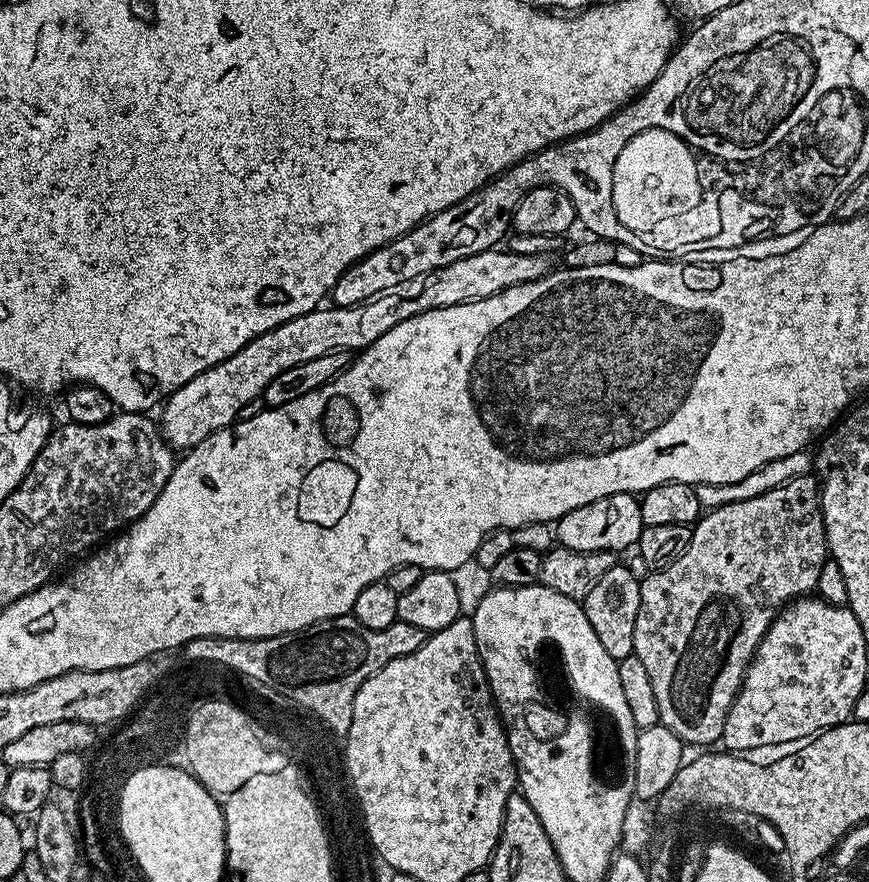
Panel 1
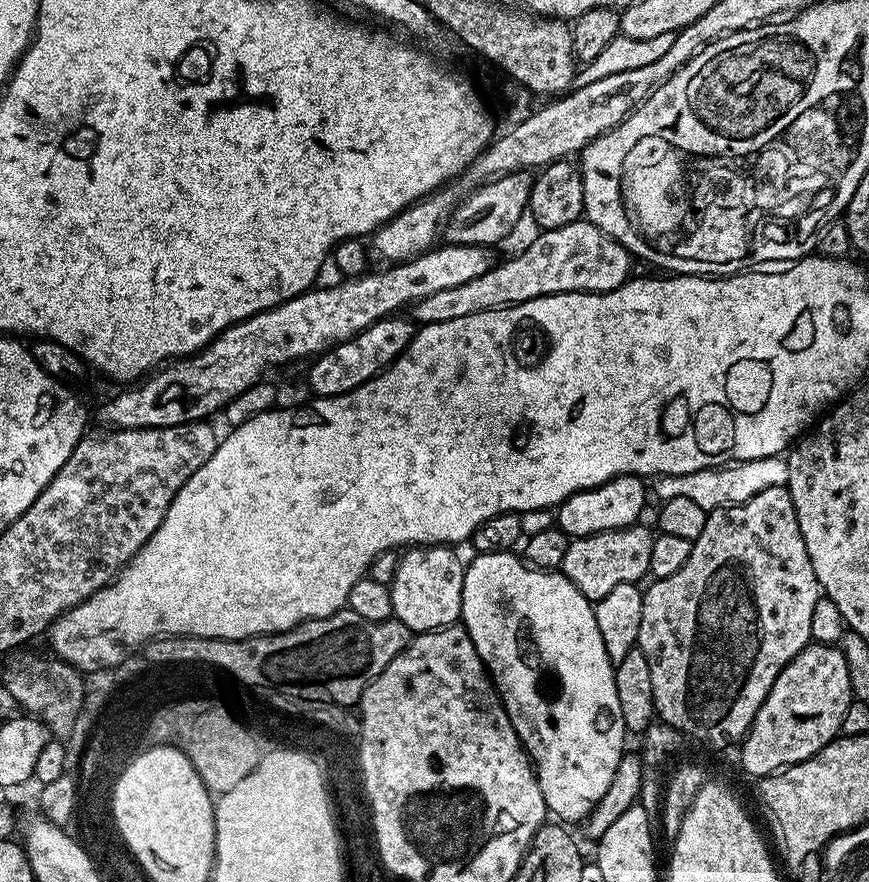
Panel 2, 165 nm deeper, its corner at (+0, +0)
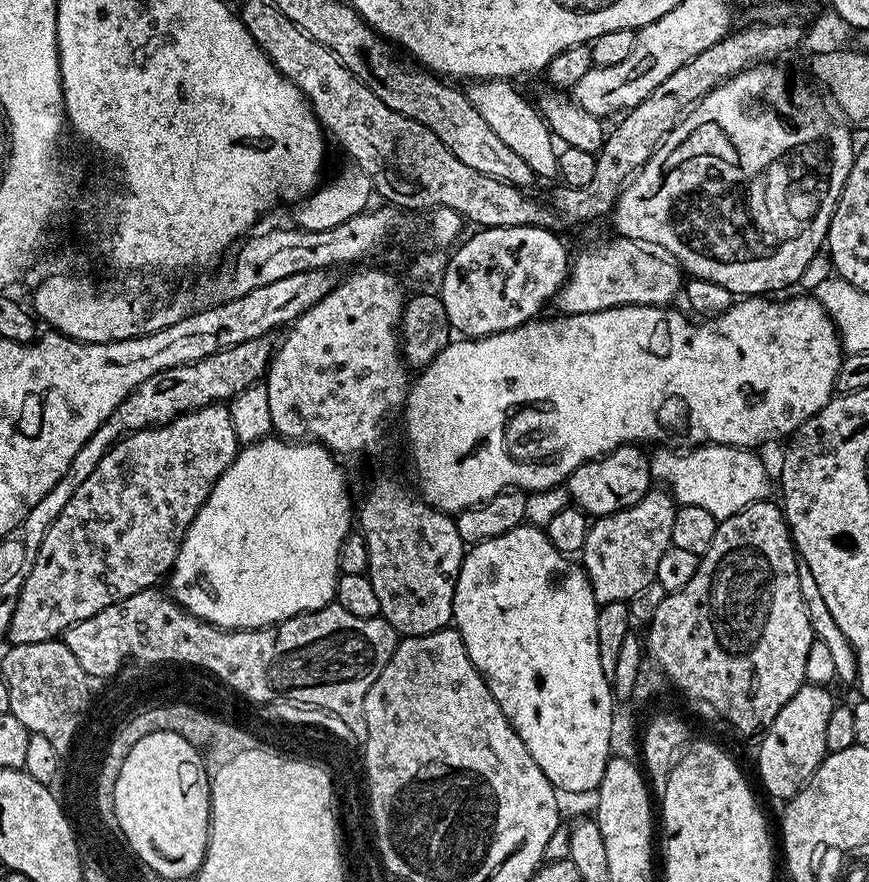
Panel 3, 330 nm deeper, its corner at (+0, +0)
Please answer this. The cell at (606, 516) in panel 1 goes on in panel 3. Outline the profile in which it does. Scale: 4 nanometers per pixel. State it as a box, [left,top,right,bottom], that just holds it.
[566,444,653,517]

